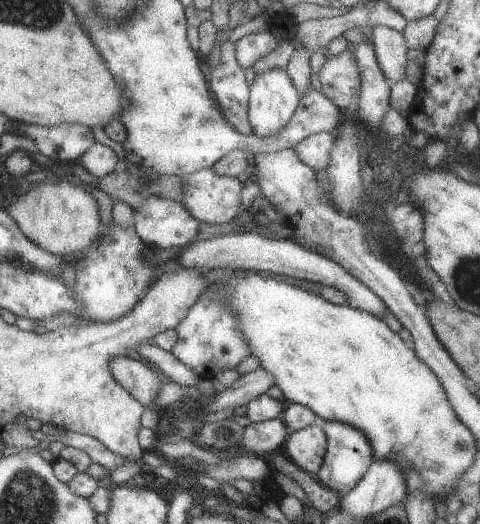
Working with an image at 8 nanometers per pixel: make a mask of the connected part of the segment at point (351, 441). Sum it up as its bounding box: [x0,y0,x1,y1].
[314,419,373,496]

